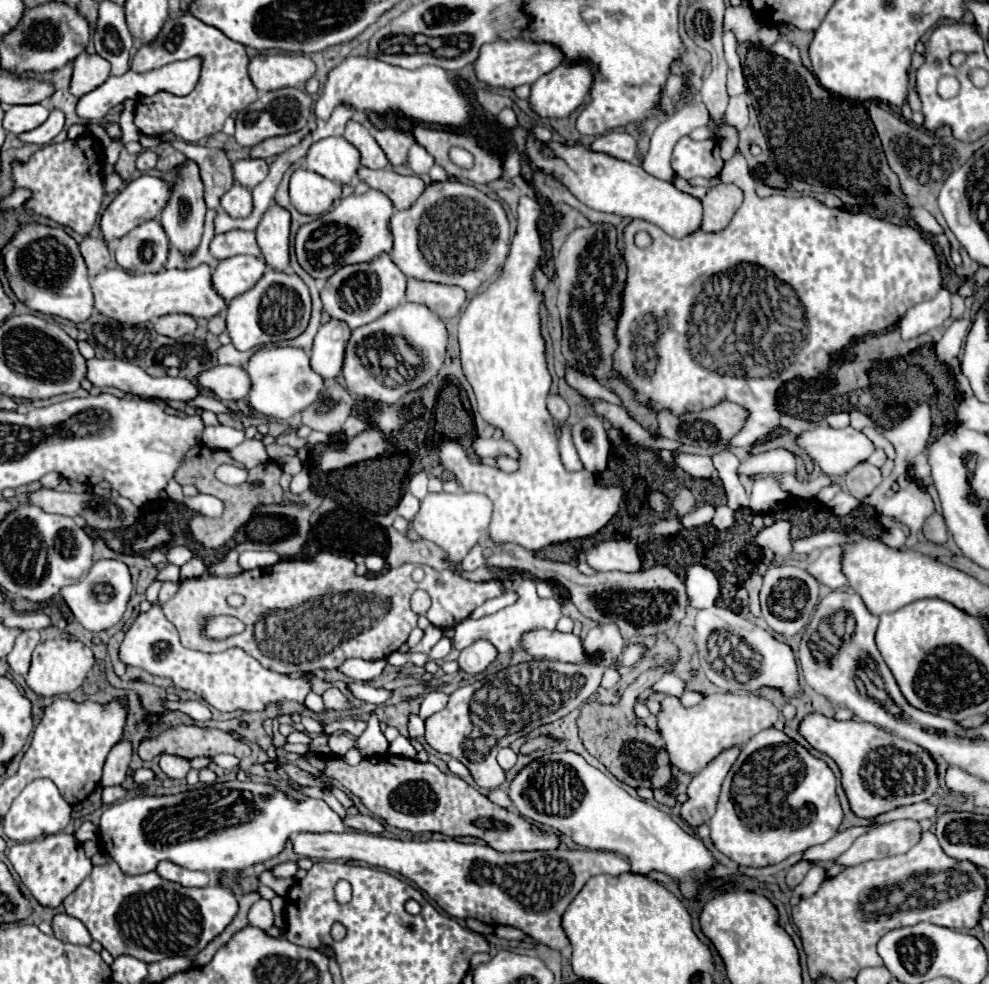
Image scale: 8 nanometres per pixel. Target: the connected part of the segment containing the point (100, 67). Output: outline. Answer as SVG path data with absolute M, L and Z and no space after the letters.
M83 52L73 60L73 76L71 76L71 94L73 96L83 96L85 92L91 92L99 84L103 84L109 76L111 64L101 58L99 54L87 54Z

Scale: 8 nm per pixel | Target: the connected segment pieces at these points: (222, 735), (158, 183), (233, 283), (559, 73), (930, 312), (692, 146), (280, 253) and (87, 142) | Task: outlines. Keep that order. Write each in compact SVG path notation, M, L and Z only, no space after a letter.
M181 726L163 732L155 740L147 740L137 748L143 760L151 760L153 756L167 752L173 756L181 756L185 760L193 760L199 756L217 756L217 754L233 754L237 758L250 755L250 748L241 740L235 740L231 734L217 728L197 728L197 726Z
M143 174L143 176L139 176L137 180L129 182L129 184L123 188L123 192L119 192L119 194L115 196L115 200L105 208L105 212L103 212L103 216L101 216L99 228L101 228L103 238L105 238L107 242L117 240L117 238L125 236L127 232L131 232L137 224L141 224L141 222L145 222L145 220L151 220L151 218L157 218L157 214L159 214L159 212L163 210L163 206L167 204L169 190L171 190L171 186L169 186L165 180L155 178L155 176L147 176L147 174Z
M233 256L217 264L211 274L211 284L217 294L229 302L253 288L253 284L263 276L265 268L267 264L255 256Z
M579 62L577 66L571 66L571 72L565 68L567 64L559 64L555 70L549 74L541 76L537 82L531 84L531 96L529 96L529 106L543 118L563 118L569 116L573 110L577 110L591 88L591 68L585 62Z
M939 290L937 296L933 296L927 302L921 302L907 310L907 314L899 322L899 332L901 338L917 338L943 322L949 320L951 312L951 294L949 290Z
M685 136L673 148L671 166L675 174L685 180L691 180L695 176L717 178L723 168L723 160L719 156L719 148L713 138L695 142L689 136Z
M275 204L263 214L255 230L263 258L273 270L285 270L289 266L289 220L289 212Z
M91 134L59 144L45 144L35 154L31 154L27 162L13 162L11 180L13 190L25 188L31 192L31 198L23 204L23 210L35 216L51 218L59 226L87 236L97 222L97 214L105 196L101 144Z

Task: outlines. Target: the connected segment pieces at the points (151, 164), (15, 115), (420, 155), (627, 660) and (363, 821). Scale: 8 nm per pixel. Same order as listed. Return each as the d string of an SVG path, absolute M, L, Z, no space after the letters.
M143 150L143 152L139 154L139 158L137 158L137 168L139 168L141 172L149 172L149 170L155 168L157 158L159 158L159 156L157 156L153 150Z
M15 104L7 108L3 126L7 132L21 134L43 124L47 116L49 116L49 108L45 108L43 104Z
M417 142L411 146L409 150L409 160L411 160L411 170L415 174L429 174L431 166L435 164L433 156L429 156L429 152L425 152L425 148L421 148Z
M631 644L629 648L623 650L623 654L621 654L619 660L621 660L623 664L631 666L631 664L635 664L635 662L641 658L641 652L643 652L643 646L641 646L641 644Z
M347 814L343 818L343 824L353 828L353 830L359 830L359 832L369 832L369 834L381 834L383 832L383 824L377 820L377 818L371 818L371 816L363 816L363 814Z

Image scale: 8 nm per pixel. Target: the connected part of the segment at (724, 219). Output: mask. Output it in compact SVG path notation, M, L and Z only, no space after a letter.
M717 184L709 188L705 198L701 200L703 204L703 222L701 228L705 232L719 232L723 230L729 220L733 218L735 210L741 206L743 192L733 186L733 184Z

